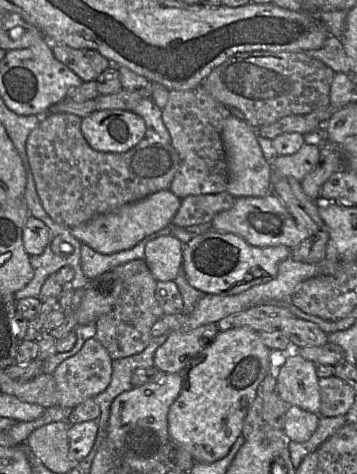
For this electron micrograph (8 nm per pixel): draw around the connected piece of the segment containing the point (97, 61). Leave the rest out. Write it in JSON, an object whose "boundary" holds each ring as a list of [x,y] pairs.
{"boundary":[[[51,44],[55,58],[77,74],[83,82],[95,81],[111,66],[111,62],[94,49],[73,48],[65,44]]]}

